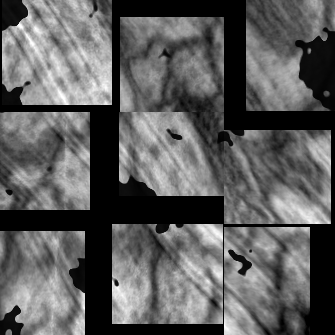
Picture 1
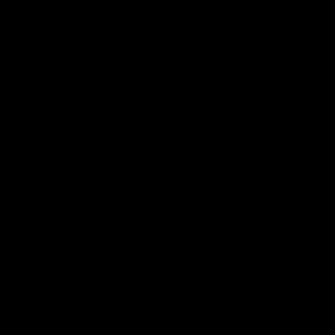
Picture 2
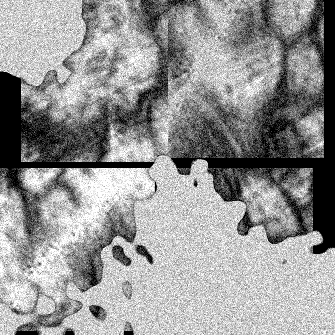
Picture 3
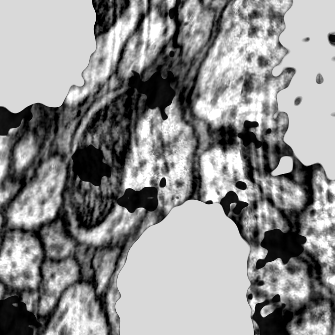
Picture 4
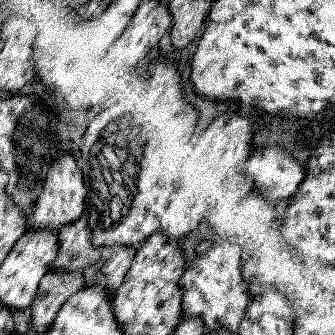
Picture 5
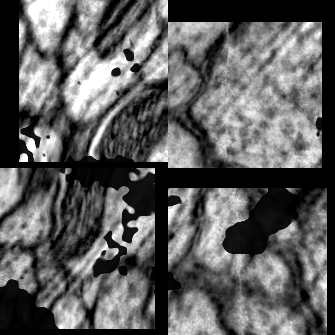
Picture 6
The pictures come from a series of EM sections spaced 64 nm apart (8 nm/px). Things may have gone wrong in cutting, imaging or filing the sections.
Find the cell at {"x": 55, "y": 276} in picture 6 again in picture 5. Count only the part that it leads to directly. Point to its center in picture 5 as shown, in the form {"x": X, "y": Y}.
{"x": 56, "y": 287}

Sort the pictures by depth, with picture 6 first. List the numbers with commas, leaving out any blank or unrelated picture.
6, 1, 3, 4, 5

